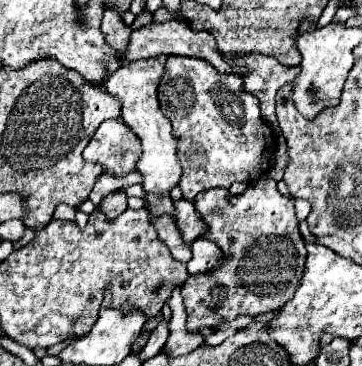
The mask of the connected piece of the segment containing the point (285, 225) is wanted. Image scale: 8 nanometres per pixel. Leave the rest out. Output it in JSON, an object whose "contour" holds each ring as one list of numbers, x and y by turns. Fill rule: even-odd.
{"contour":[[262,175,242,195,232,197,228,189,210,189,196,197,196,211,208,223,204,239,214,241,224,251,224,263,206,277,190,277,182,287,182,299,188,313,188,329,198,333,202,325,218,325,220,321,234,319,238,315,260,315,278,311,290,293,298,289,298,277,306,261,304,239,298,231,298,219,294,215,294,203,276,189,276,181],[222,281,226,285,226,303,222,309,210,309,210,285]]}

